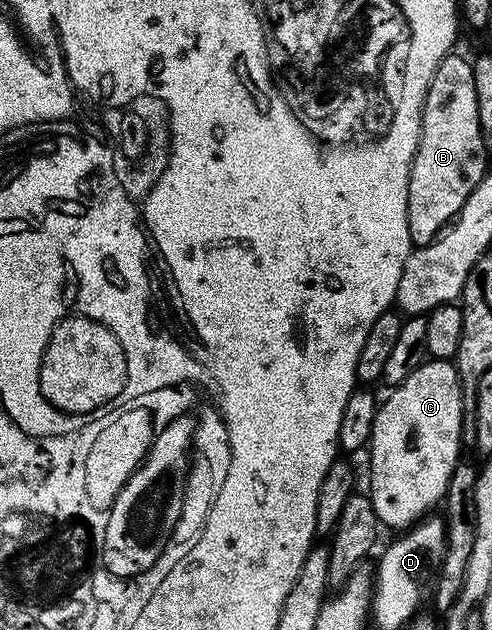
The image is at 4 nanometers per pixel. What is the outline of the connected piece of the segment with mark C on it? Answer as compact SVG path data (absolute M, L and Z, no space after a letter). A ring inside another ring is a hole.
M427 359L422 362L420 367L416 367L416 371L412 371L412 375L408 375L408 379L404 379L400 384L393 386L387 393L390 394L387 395L386 401L384 397L384 400L378 406L378 414L374 420L370 444L368 446L368 454L370 453L370 490L368 490L368 496L372 507L376 511L379 522L381 522L385 528L387 525L390 529L398 529L394 531L406 531L411 527L417 526L419 522L433 510L430 508L432 508L437 501L439 504L439 502L445 498L446 488L452 479L452 471L459 463L460 454L458 454L458 452L462 449L462 420L464 420L462 411L462 388L458 382L458 372L456 371L453 360L435 361L433 359Z

